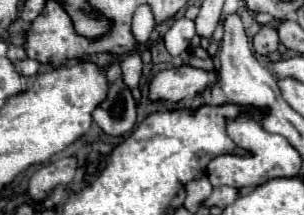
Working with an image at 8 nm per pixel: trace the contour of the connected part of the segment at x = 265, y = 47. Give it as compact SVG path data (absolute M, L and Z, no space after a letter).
M273 25L261 27L261 31L253 37L253 49L259 55L267 55L267 53L277 51L277 45L279 45L279 37L277 37L277 31L273 29Z

